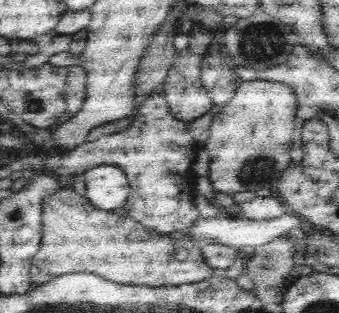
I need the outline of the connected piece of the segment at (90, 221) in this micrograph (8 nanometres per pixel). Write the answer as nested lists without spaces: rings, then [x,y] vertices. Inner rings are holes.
[[[75,173],[63,175],[59,191],[44,201],[42,243],[30,273],[34,286],[65,273],[95,273],[113,283],[152,288],[204,282],[218,274],[207,265],[202,249],[191,240],[189,233],[147,231],[127,215],[97,209],[86,196],[75,192],[73,180],[76,177]]]

